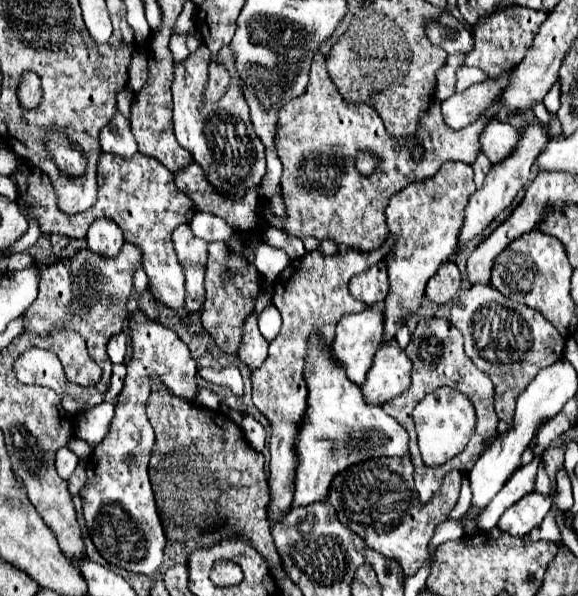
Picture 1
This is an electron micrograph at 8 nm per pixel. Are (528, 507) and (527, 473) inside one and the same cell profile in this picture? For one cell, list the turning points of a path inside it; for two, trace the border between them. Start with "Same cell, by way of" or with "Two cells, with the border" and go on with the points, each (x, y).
Two cells, with the border (496, 527), (499, 518), (505, 513), (505, 510), (516, 505), (527, 494), (532, 494), (536, 491)

